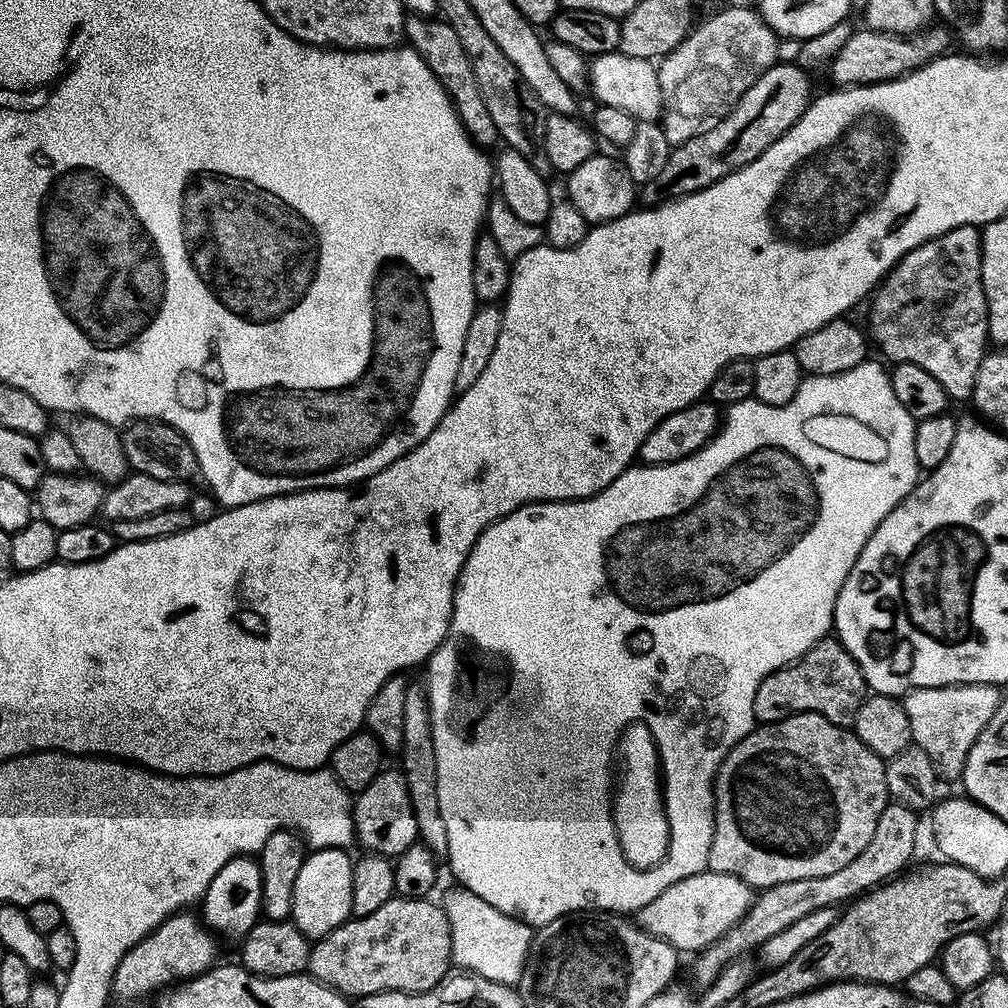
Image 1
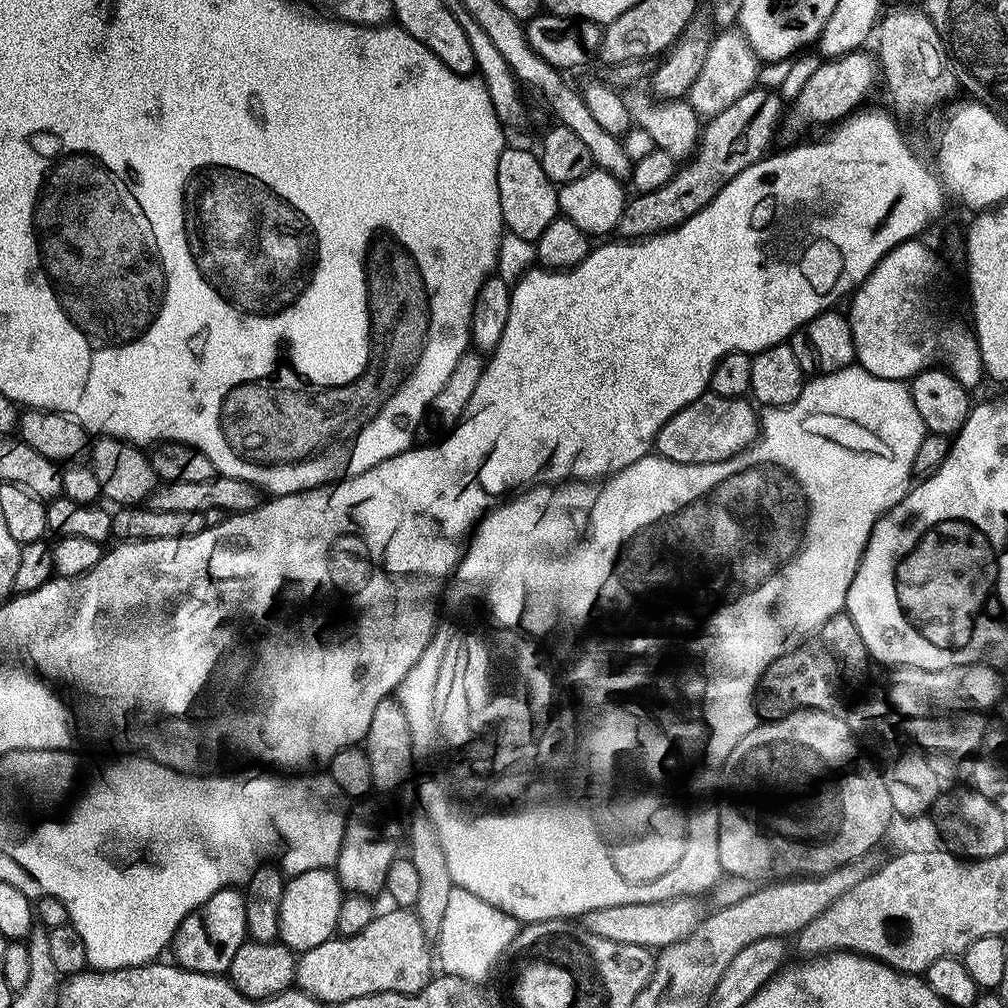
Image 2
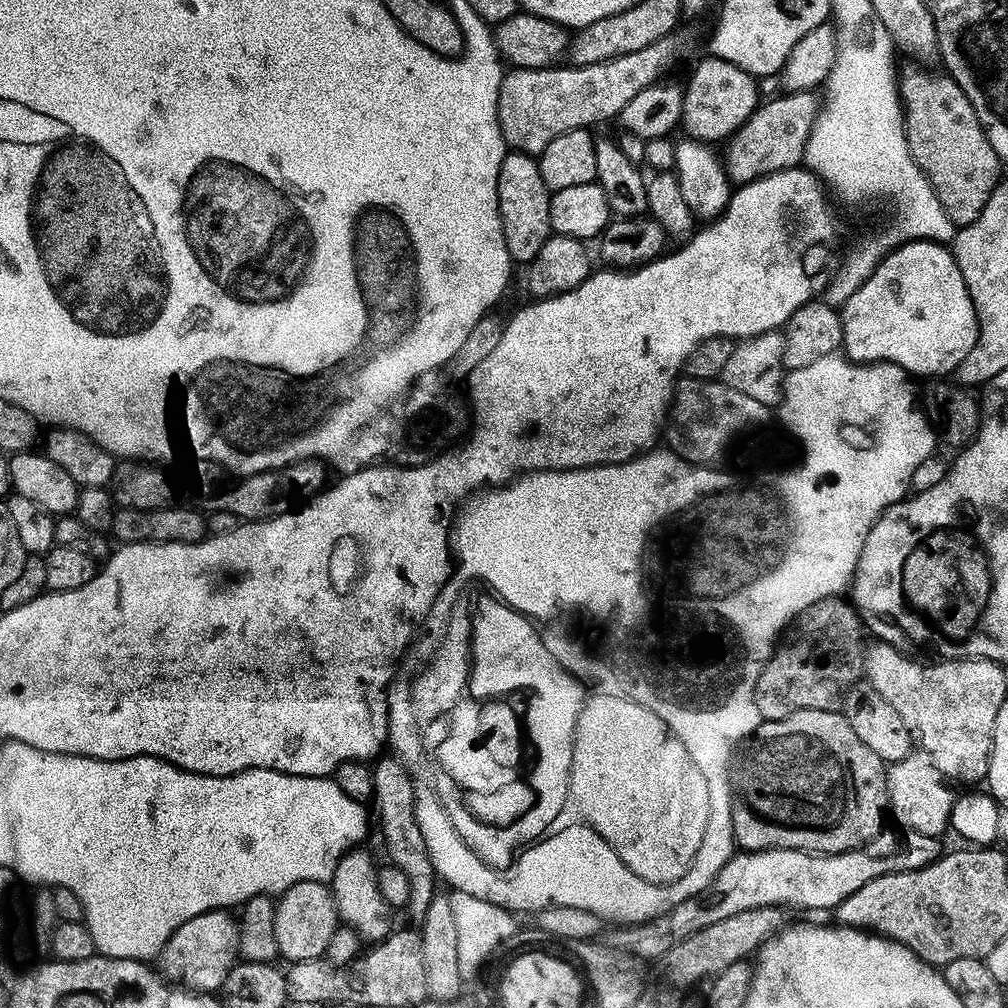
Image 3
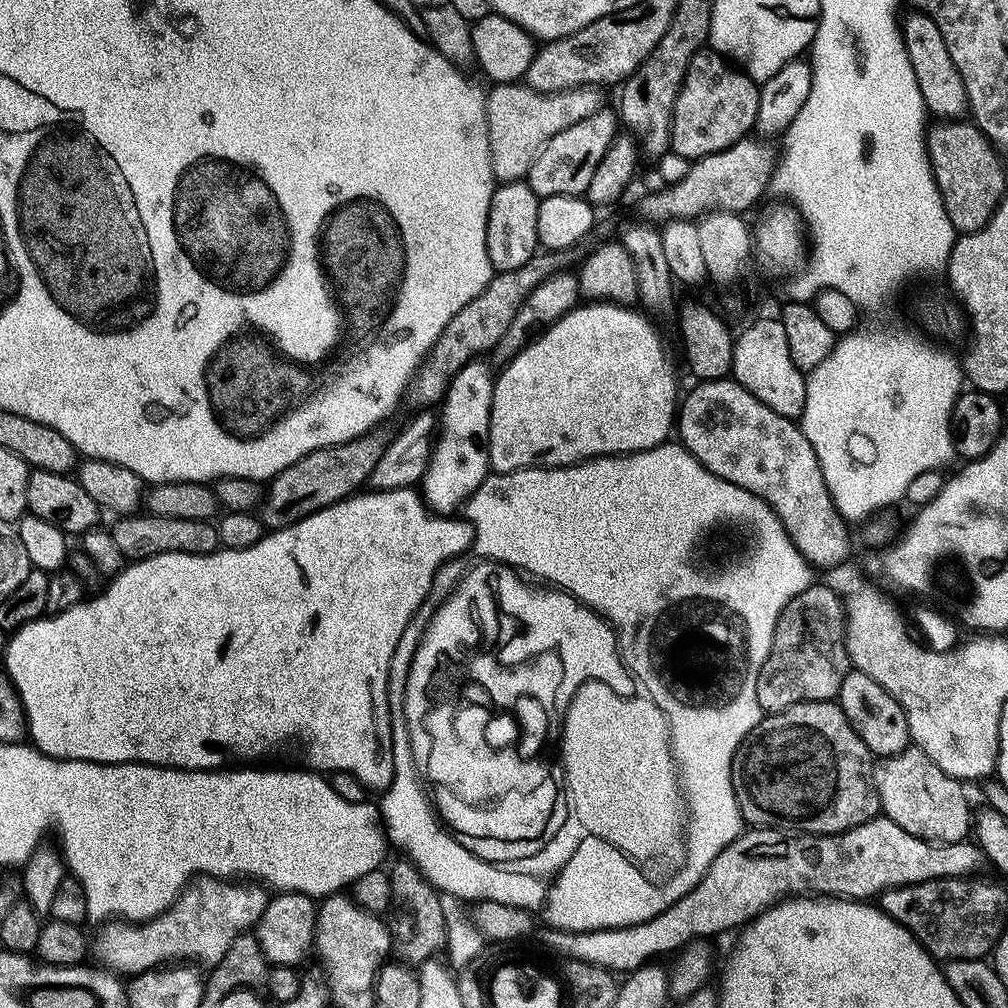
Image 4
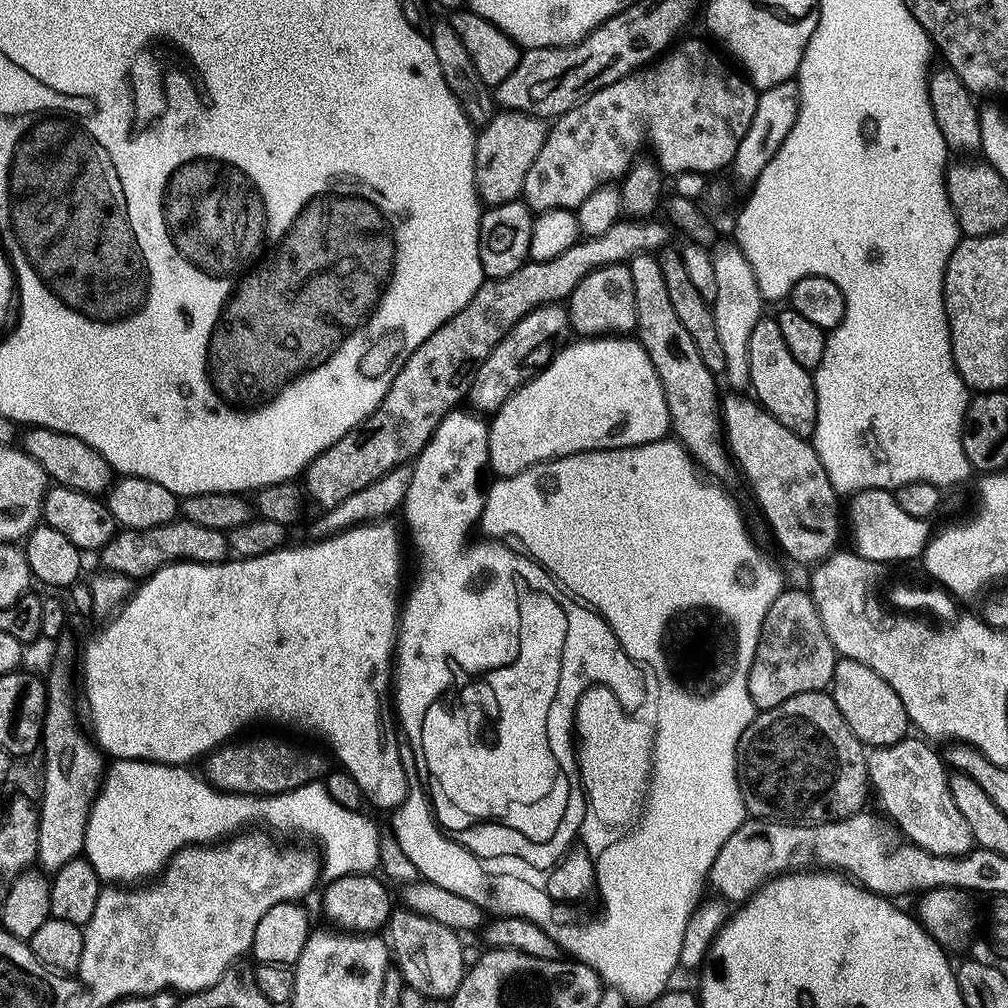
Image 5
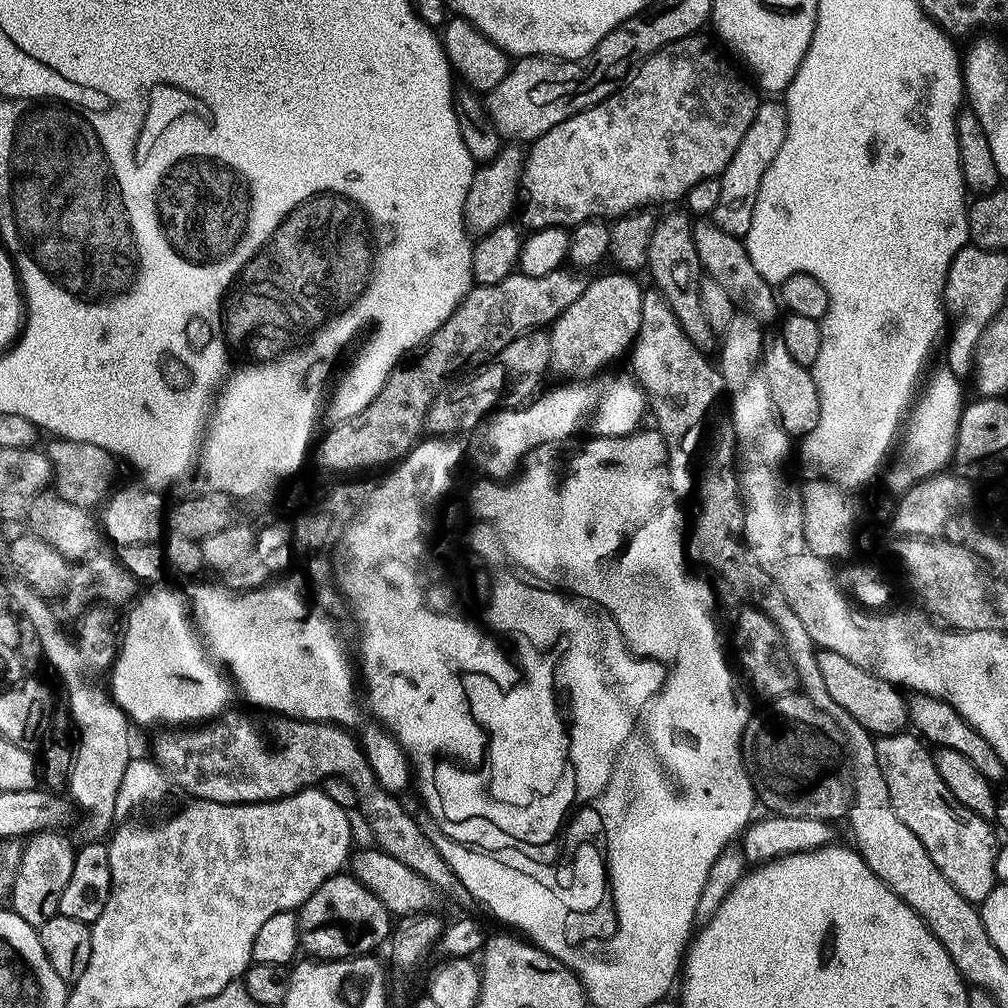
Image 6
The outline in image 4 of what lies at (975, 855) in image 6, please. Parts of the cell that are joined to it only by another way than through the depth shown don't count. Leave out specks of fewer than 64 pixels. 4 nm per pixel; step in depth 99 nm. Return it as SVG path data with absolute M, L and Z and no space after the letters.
M909 746L905 752L883 757L875 765L874 775L883 815L898 822L902 830L910 830L910 834L937 844L953 844L969 835L970 812L968 816L968 796L964 793L965 785L955 780L950 774L938 770L936 763L920 748Z

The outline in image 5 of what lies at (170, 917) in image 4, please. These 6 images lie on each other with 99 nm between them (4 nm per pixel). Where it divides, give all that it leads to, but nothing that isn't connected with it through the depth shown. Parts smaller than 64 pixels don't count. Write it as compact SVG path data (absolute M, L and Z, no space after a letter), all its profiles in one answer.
M244 830L211 846L194 844L191 848L183 848L181 852L174 853L171 860L168 861L168 867L164 869L159 879L147 886L105 887L98 898L98 906L94 906L94 914L90 918L90 922L83 925L84 945L82 946L82 962L78 979L88 987L93 1002L111 1006L115 1000L126 1000L129 996L153 996L156 992L169 990L177 994L187 994L214 986L214 982L218 982L218 978L222 978L224 971L237 963L243 957L240 956L243 952L245 955L251 949L254 942L254 930L258 930L258 922L262 922L262 914L266 914L266 910L270 910L270 906L303 901L305 899L303 896L315 886L316 879L321 879L322 864L315 851L307 852L304 848L280 849L271 838L273 839L264 830Z

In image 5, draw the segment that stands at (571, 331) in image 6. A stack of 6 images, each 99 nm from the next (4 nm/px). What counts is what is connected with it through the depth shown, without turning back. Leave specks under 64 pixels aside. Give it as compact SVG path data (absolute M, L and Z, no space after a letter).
M611 264L602 266L578 286L568 296L566 301L568 323L571 331L580 338L595 338L598 336L614 336L628 334L636 327L636 311L634 310L634 278L627 264Z

